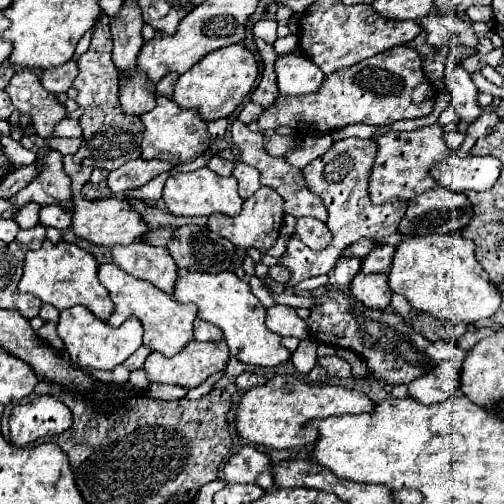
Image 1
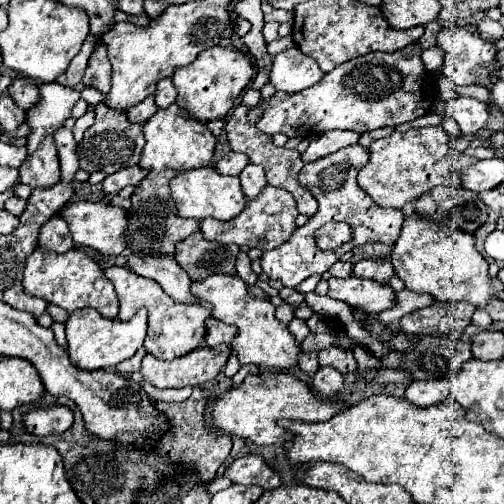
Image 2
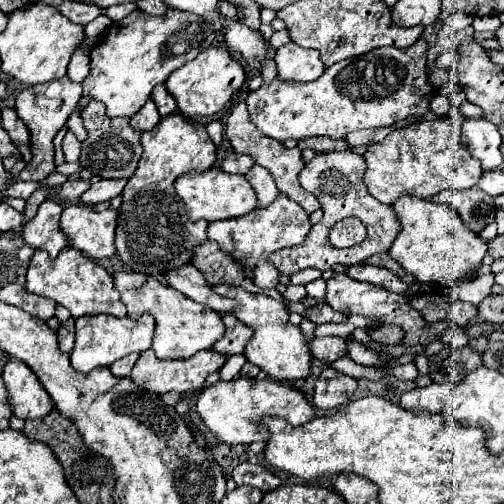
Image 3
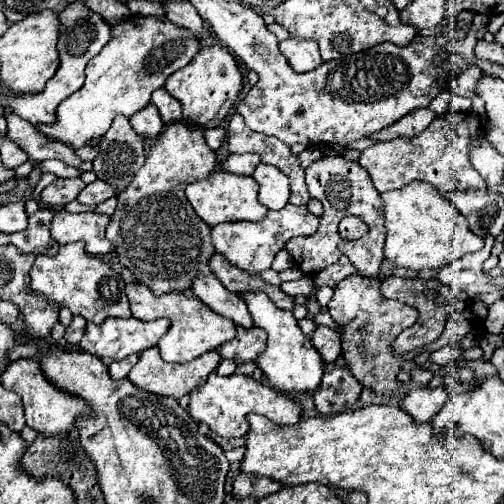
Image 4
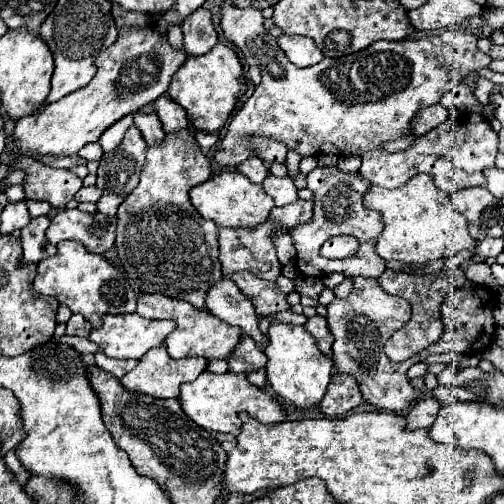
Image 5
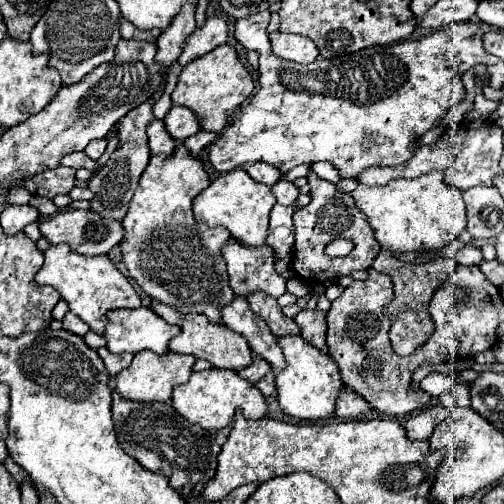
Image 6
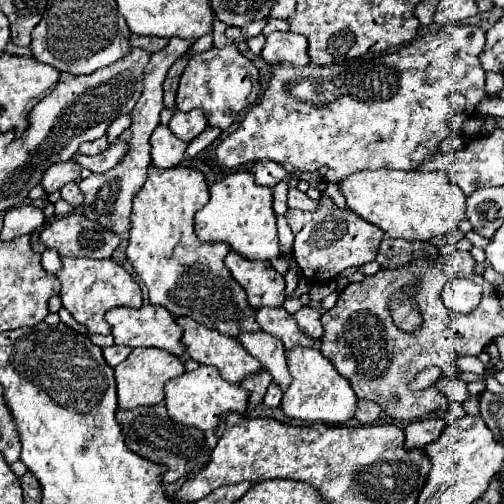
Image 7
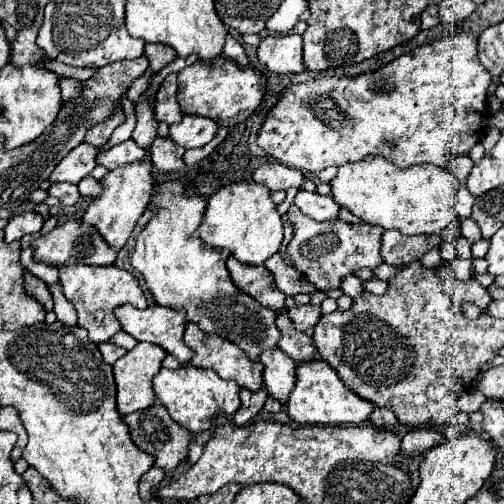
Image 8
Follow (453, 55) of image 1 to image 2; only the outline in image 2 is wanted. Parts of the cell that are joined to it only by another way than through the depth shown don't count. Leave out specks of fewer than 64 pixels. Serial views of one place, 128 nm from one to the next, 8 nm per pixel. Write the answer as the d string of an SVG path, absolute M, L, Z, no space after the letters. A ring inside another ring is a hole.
M456 96L448 102L446 114L452 116L458 124L460 130L466 134L474 134L486 126L488 110L486 104L472 98L472 96Z

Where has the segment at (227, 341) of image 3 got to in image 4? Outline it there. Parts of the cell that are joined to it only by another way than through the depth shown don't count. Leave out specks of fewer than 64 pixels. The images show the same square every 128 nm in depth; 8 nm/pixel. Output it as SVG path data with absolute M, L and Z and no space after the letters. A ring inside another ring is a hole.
M236 328L236 336L218 348L222 358L236 360L238 364L250 360L254 362L266 346L266 332L262 328Z

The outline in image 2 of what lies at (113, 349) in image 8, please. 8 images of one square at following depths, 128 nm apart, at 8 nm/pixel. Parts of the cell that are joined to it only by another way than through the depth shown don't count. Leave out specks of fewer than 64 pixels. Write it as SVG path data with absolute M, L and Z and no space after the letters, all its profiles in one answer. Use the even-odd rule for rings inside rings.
M140 348L140 352L136 352L132 358L128 358L128 360L124 360L124 362L120 362L120 364L116 366L116 370L118 370L118 372L122 372L122 374L138 372L138 370L140 370L140 362L142 362L142 358L144 358L144 354L146 354L146 348Z

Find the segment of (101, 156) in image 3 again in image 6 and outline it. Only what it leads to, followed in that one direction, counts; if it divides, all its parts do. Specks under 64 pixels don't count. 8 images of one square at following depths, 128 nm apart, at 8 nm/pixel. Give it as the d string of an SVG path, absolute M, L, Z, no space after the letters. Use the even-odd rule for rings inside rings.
M160 88L152 100L140 104L138 108L134 108L132 112L128 112L124 116L124 120L120 120L120 132L118 132L118 148L110 154L110 160L108 164L96 172L90 180L88 180L88 188L96 194L94 200L90 202L92 210L98 212L100 216L108 216L108 218L114 218L114 220L122 220L126 210L128 210L128 202L138 186L138 180L140 180L140 174L144 172L146 164L148 164L148 158L150 158L150 148L148 148L148 136L146 136L146 126L154 120L154 114L152 114L152 102L162 94L164 88Z

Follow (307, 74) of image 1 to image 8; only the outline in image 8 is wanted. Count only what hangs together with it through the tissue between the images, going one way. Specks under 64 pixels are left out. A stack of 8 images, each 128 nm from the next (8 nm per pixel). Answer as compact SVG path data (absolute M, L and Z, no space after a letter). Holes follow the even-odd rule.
M284 34L284 36L266 36L258 46L258 60L270 72L290 74L304 72L302 60L302 36L300 34Z

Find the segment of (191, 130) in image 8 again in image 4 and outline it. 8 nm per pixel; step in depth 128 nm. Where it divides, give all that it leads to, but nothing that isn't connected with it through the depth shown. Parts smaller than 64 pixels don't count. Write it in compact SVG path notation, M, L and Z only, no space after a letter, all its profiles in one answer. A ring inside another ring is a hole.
M164 88L152 92L152 104L160 110L160 116L162 116L164 124L182 120L182 108L180 108L180 102L178 102L174 96L170 96Z

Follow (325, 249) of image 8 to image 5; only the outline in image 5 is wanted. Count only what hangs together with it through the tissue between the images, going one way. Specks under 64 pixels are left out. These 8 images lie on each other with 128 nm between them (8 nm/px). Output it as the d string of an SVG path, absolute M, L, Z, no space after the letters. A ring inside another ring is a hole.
M334 166L314 168L306 178L308 178L308 190L314 192L314 218L308 224L296 226L290 232L294 240L294 248L296 248L298 270L304 276L314 276L314 278L322 278L332 272L342 272L346 276L378 278L386 268L386 262L376 252L376 240L380 238L380 232L384 230L384 222L380 220L378 212L364 208L364 192L368 192L372 184L360 178L360 174L346 174ZM342 234L354 236L360 242L360 248L354 254L354 258L344 258L344 260L322 258L320 256L322 244L330 236L342 236Z

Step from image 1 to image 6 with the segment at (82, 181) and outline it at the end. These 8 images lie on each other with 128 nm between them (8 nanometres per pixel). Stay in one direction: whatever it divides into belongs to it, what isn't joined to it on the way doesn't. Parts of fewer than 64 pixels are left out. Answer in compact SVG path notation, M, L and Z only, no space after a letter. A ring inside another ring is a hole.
M64 210L58 212L50 218L44 218L40 222L40 234L50 242L50 244L62 244L66 242L74 252L86 254L86 256L98 256L98 254L108 254L112 246L122 242L124 230L118 220L112 218L102 218L100 214L92 210Z

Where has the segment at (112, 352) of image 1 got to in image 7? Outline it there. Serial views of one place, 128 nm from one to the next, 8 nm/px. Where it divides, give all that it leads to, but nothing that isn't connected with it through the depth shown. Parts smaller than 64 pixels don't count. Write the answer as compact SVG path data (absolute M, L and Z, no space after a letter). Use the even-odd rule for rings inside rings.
M142 306L142 308L110 308L106 312L106 322L112 326L114 344L124 344L130 348L146 346L146 348L162 348L174 356L182 356L184 348L180 344L182 328L176 324L174 316L162 306Z

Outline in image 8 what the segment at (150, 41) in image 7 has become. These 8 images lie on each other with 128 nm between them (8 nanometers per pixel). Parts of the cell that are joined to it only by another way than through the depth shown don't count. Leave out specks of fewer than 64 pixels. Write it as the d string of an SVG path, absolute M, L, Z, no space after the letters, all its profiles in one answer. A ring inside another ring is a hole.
M146 44L144 54L150 60L150 70L152 72L162 70L166 64L170 64L176 58L176 52L172 48L168 48L166 44Z

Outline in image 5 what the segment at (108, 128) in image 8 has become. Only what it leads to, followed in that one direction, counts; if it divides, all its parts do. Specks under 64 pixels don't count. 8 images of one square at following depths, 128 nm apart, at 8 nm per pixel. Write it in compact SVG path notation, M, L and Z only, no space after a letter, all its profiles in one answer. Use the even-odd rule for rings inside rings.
M98 142L86 144L86 146L78 152L78 156L86 158L86 160L100 160L100 158L102 158L102 146L100 146Z

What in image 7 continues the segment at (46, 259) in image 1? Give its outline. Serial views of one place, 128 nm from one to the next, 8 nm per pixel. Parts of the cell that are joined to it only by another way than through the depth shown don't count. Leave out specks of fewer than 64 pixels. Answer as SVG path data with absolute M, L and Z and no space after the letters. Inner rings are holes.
M60 256L62 270L56 272L56 278L62 284L62 304L74 316L76 322L84 324L90 334L110 334L110 326L104 320L106 310L112 306L142 306L140 286L132 280L132 276L118 266L114 260L92 260L92 258L70 258Z

